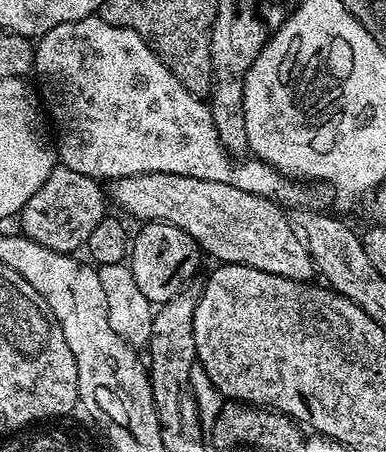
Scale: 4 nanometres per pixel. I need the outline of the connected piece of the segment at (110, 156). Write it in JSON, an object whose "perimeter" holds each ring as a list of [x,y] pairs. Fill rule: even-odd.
{"perimeter":[[[101,16],[57,24],[57,28],[38,39],[33,78],[39,81],[37,94],[57,139],[58,161],[73,168],[73,172],[96,180],[138,174],[193,176],[197,180],[228,182],[233,188],[241,188],[241,192],[268,198],[284,208],[312,205],[310,185],[288,178],[269,163],[251,156],[233,164],[231,155],[221,144],[221,136],[217,136],[210,105],[200,95],[187,91],[175,73],[152,52],[151,46],[129,28],[109,24]]]}

